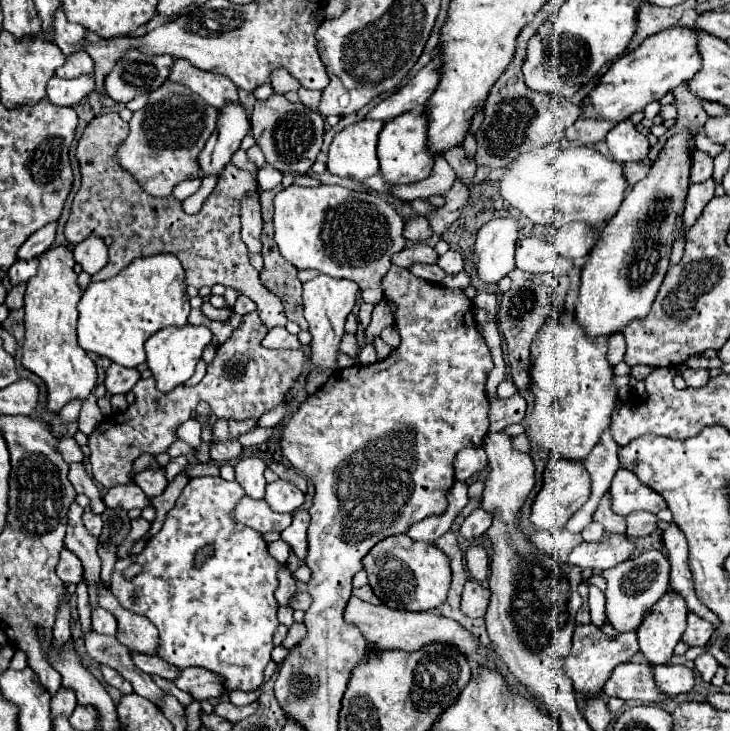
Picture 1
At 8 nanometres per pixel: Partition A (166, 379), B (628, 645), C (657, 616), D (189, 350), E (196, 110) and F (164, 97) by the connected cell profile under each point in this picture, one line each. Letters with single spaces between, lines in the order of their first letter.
A D
B
C
E F

